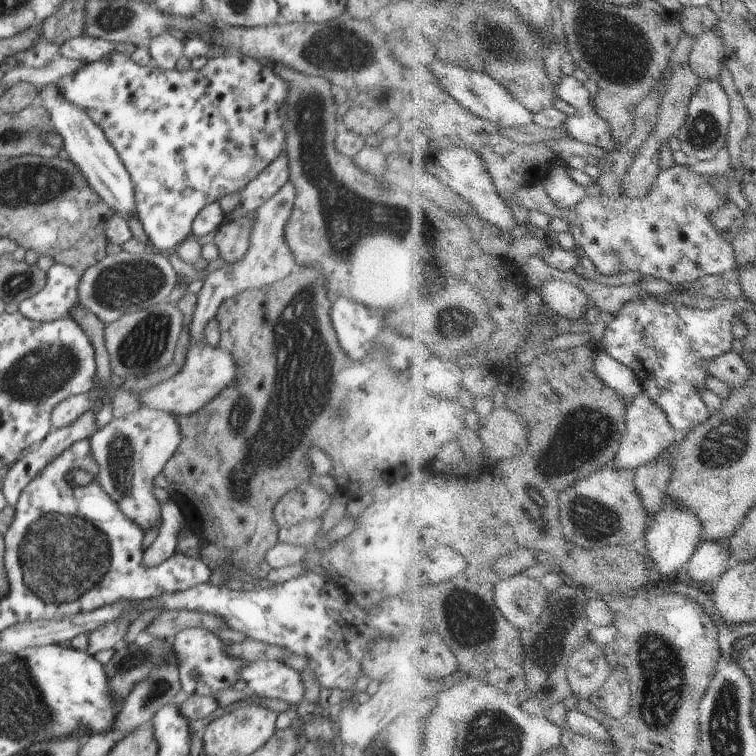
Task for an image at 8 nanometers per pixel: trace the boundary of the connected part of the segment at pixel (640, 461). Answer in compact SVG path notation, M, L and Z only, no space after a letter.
M645 392L631 401L628 412L628 426L628 432L622 442L621 450L606 467L639 470L652 460L656 460L679 437L679 433L672 427L668 419L667 413L662 411L657 403L651 400L649 394L645 394Z

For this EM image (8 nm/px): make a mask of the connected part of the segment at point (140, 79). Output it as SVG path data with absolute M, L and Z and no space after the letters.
M115 51L104 56L101 60L88 63L84 68L74 74L61 78L59 91L70 103L80 106L98 124L105 133L106 139L112 144L119 158L122 160L126 171L131 177L135 198L137 201L137 216L144 227L144 232L149 237L150 248L167 255L186 238L191 236L191 227L195 217L215 201L223 198L226 194L240 193L256 176L259 176L273 161L276 161L287 149L285 132L284 104L289 95L289 85L273 72L274 68L265 61L252 59L249 55L234 54L234 56L216 56L208 59L208 64L202 70L178 70L162 71L153 64L150 66L139 66L135 64L130 56Z

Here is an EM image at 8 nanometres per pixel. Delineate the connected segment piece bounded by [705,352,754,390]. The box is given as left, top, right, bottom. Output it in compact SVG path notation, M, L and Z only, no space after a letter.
M735 352L718 356L706 365L713 378L726 382L733 390L742 387L753 376L753 369Z

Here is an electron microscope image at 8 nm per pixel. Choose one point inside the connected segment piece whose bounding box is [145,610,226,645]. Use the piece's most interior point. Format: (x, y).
(165, 626)

